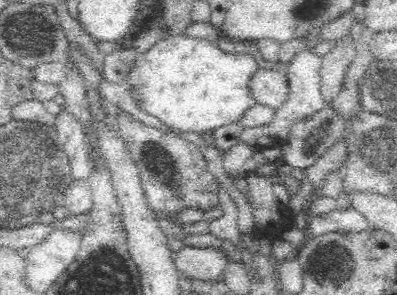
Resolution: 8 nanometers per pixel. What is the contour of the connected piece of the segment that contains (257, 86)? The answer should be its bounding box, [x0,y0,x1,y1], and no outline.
[253,65,290,110]

